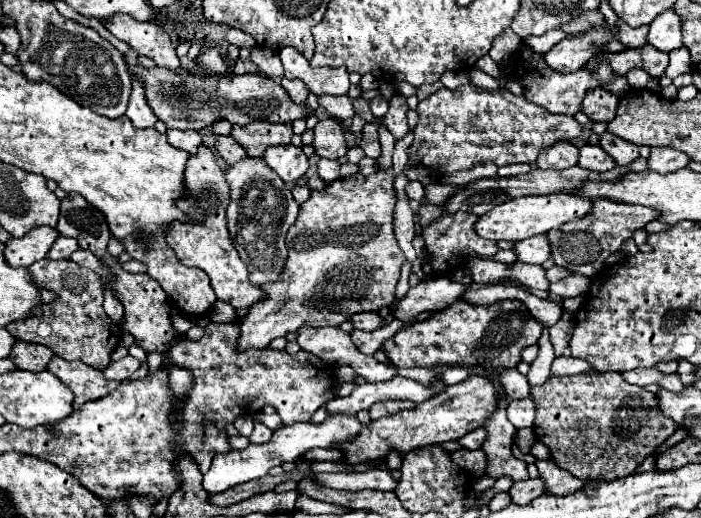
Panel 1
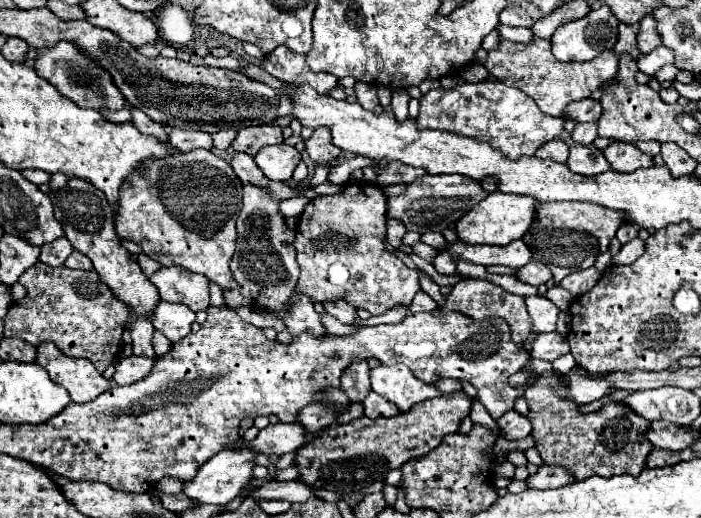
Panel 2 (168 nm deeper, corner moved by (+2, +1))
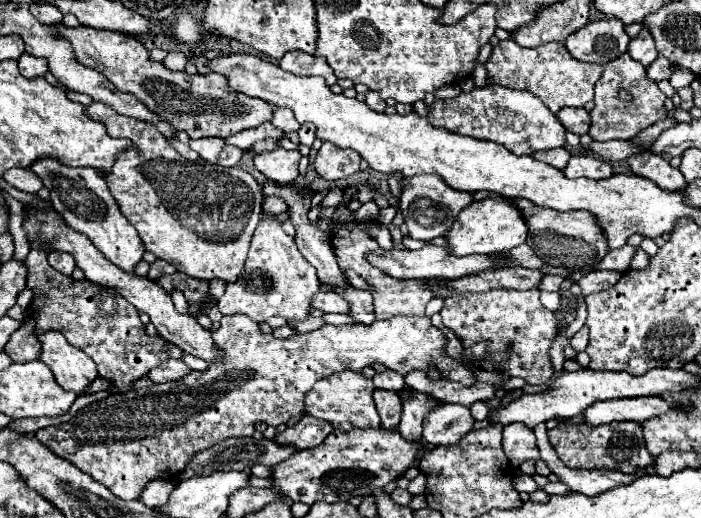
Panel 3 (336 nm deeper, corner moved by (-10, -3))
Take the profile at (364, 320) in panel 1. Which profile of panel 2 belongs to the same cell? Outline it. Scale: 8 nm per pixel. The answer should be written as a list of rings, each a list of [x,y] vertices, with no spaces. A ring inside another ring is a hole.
[[[326,300],[324,308],[328,314],[332,314],[334,318],[338,318],[344,324],[350,324],[352,320],[356,320],[356,308],[352,308],[344,300]]]

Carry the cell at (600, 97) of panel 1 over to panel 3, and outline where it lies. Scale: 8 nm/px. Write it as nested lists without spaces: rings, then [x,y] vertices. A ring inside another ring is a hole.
[[[562,108],[558,114],[558,120],[564,124],[568,132],[574,134],[588,134],[590,128],[590,114],[586,108]]]

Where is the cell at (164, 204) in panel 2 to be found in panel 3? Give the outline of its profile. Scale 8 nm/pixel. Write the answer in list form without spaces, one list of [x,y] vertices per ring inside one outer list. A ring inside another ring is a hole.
[[[94,102],[92,106],[88,106],[88,116],[92,116],[94,120],[100,120],[108,128],[110,136],[130,138],[136,146],[126,152],[120,152],[116,156],[116,164],[112,166],[110,174],[104,178],[122,214],[138,230],[138,236],[142,238],[144,248],[154,252],[156,258],[162,258],[172,266],[176,266],[176,270],[184,272],[186,276],[202,278],[202,280],[220,278],[226,282],[234,282],[244,268],[250,240],[262,214],[264,196],[258,182],[246,170],[236,166],[224,168],[220,164],[210,164],[204,160],[200,162],[186,160],[170,144],[164,144],[164,136],[156,130],[154,124],[120,116],[106,104]]]

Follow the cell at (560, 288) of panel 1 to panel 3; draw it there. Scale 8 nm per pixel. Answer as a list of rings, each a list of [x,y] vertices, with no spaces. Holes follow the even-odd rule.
[[[594,270],[586,276],[582,276],[578,280],[578,286],[582,288],[582,294],[588,296],[594,292],[604,292],[604,290],[612,288],[620,280],[620,276],[622,276],[622,272],[616,272],[616,270]]]

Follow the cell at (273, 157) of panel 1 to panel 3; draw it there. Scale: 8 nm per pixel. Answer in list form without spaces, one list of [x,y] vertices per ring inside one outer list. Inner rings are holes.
[[[276,148],[272,152],[260,152],[254,156],[254,166],[260,170],[268,180],[288,184],[298,178],[298,164],[302,154],[298,150],[284,150]]]

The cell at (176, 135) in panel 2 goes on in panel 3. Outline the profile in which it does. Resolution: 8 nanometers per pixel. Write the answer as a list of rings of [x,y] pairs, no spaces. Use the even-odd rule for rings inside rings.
[[[200,138],[200,140],[190,140],[190,148],[196,150],[206,162],[218,162],[220,150],[224,148],[222,138]]]

